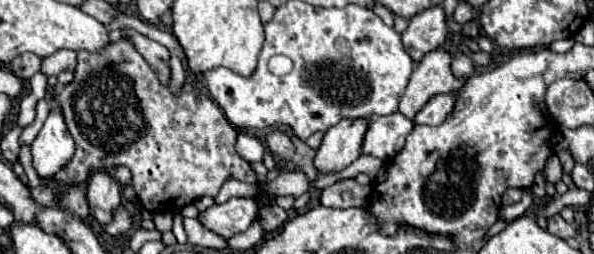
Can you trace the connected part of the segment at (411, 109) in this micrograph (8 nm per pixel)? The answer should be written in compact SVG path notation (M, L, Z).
M442 48L432 50L426 54L416 66L410 76L410 82L406 86L406 92L400 100L400 112L406 118L414 118L426 102L436 94L446 94L452 90L458 90L462 82L454 78L450 70L450 54Z

